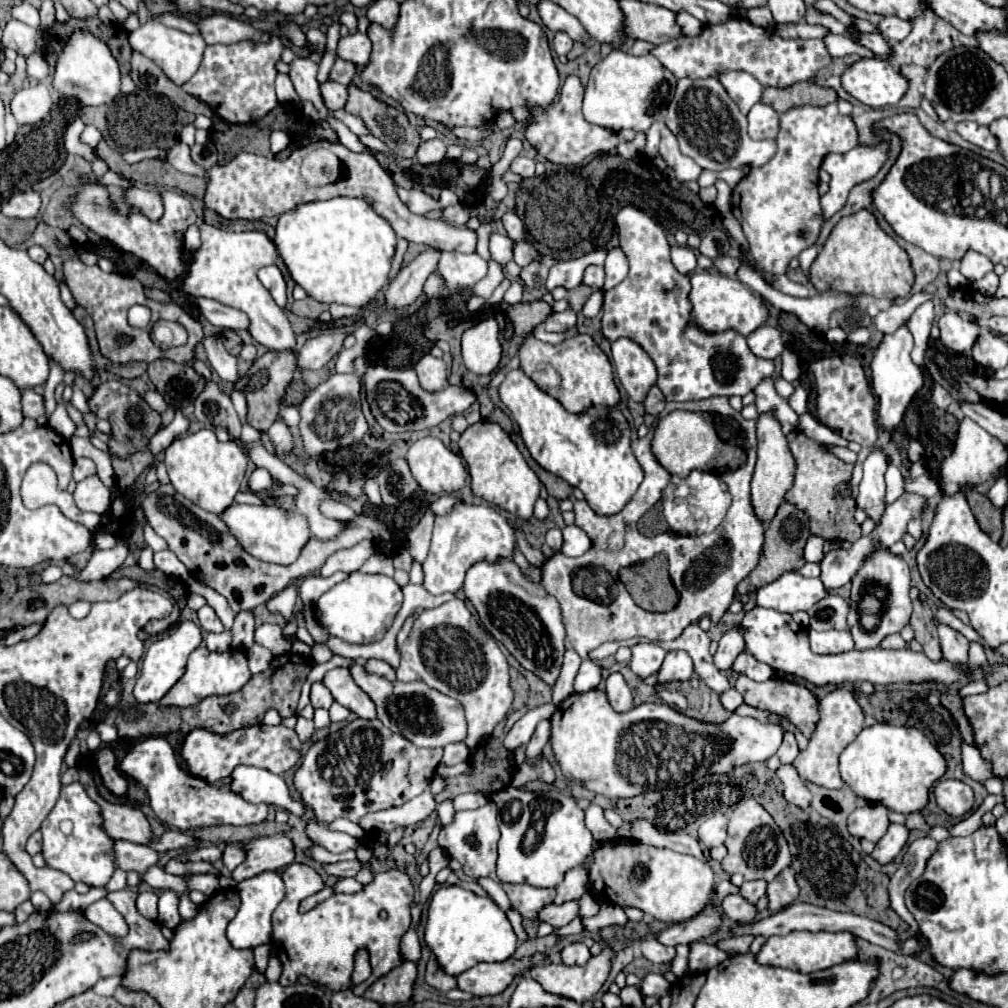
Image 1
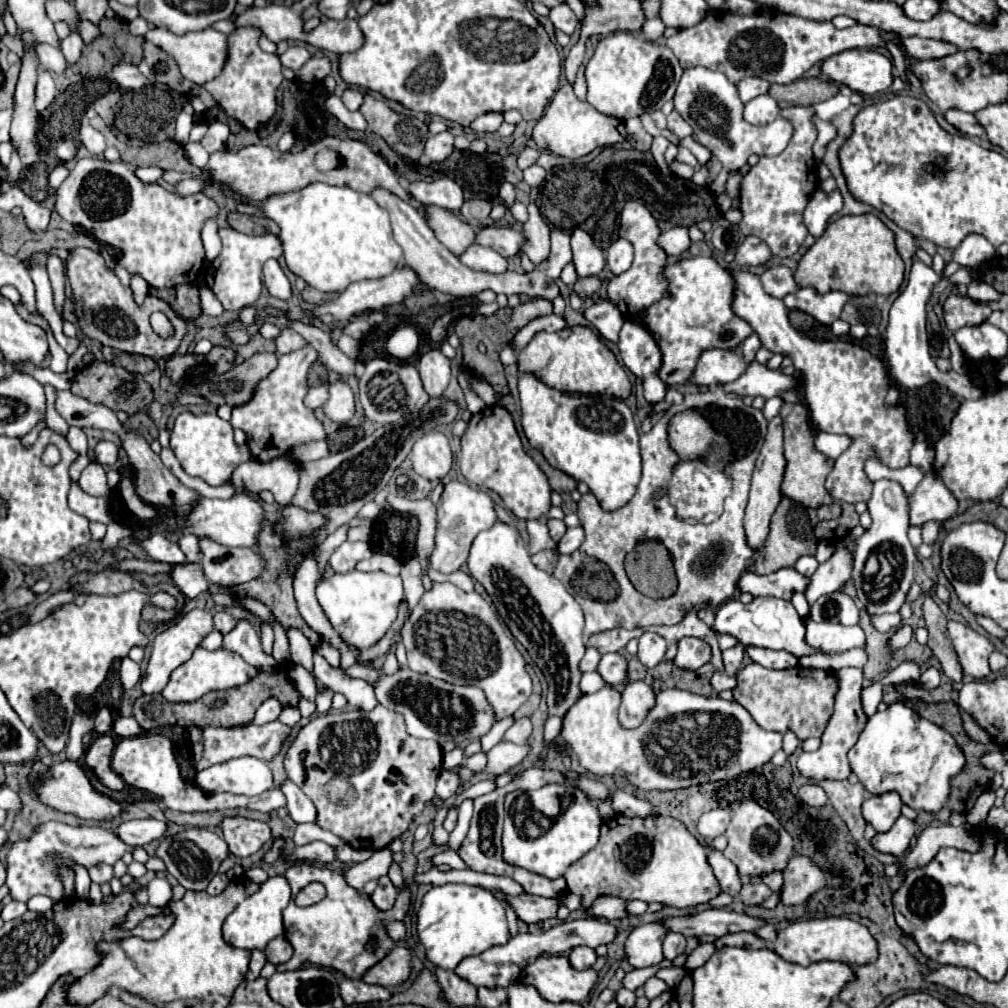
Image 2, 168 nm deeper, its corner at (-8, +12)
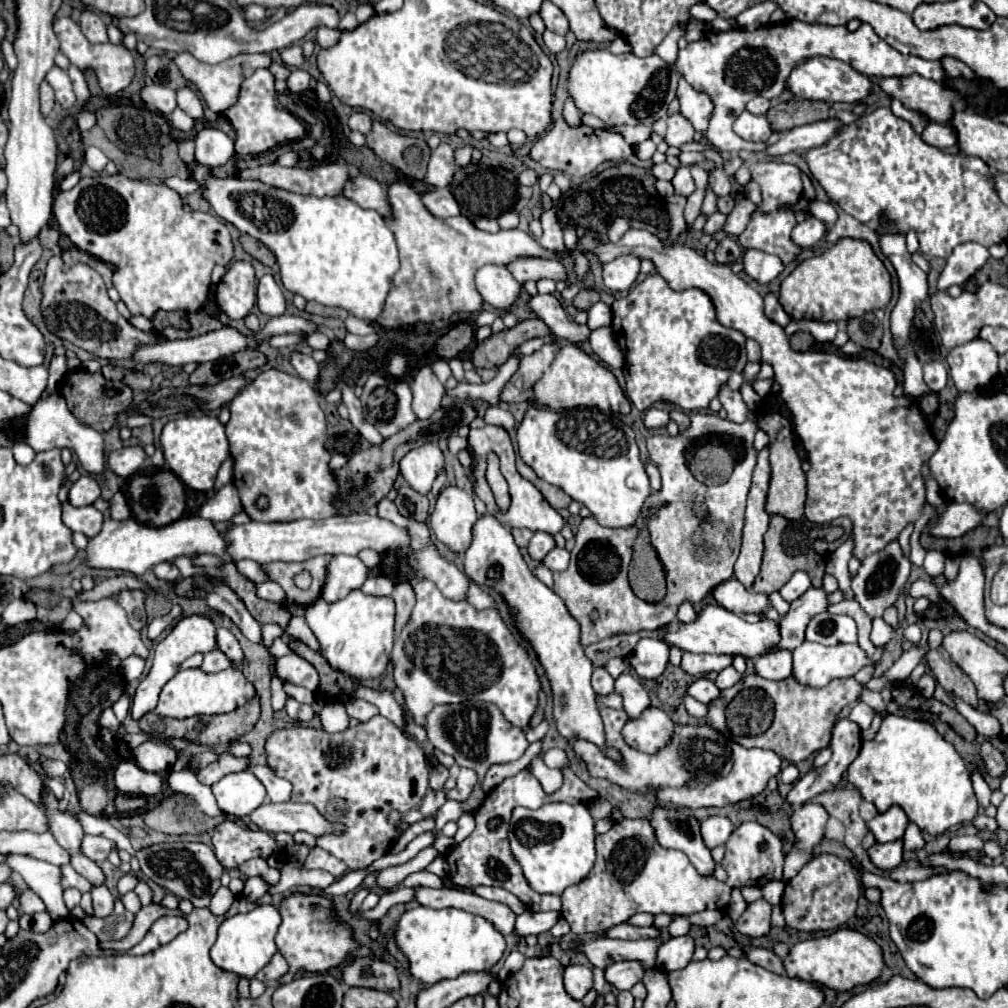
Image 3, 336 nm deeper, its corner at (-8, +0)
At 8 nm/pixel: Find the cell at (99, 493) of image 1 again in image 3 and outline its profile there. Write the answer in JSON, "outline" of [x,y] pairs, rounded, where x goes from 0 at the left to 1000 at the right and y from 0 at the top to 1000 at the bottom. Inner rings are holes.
{"outline":[[[84,470],[76,478],[72,478],[72,482],[68,484],[68,500],[74,500],[76,504],[88,502],[98,494],[98,490],[100,490],[100,486],[98,486],[96,476],[92,472]]]}

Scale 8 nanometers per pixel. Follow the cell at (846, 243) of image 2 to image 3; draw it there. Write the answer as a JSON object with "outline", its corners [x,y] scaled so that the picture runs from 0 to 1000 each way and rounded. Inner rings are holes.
{"outline":[[[836,236],[818,248],[814,254],[797,258],[777,280],[773,288],[773,302],[787,317],[813,317],[813,319],[834,319],[842,315],[852,315],[858,310],[866,310],[870,306],[878,306],[884,298],[884,276],[874,258],[868,254],[864,244],[856,238]]]}

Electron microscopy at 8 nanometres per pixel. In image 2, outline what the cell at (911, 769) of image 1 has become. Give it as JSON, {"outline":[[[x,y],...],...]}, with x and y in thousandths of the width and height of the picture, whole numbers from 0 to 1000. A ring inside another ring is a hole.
{"outline":[[[894,696],[862,710],[850,738],[842,744],[842,758],[864,788],[888,784],[906,804],[930,806],[941,790],[941,774],[953,766],[957,752],[941,726],[914,712]]]}

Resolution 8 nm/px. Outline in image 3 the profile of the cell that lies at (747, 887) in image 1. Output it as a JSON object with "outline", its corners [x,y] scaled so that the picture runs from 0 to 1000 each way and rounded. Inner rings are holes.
{"outline":[[[755,891],[741,899],[729,921],[743,931],[755,931],[761,929],[765,923],[763,911],[765,911],[765,897]]]}

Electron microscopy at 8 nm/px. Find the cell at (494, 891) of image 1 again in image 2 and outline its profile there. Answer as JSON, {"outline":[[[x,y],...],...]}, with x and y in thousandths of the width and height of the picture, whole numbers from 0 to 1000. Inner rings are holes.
{"outline":[[[443,843],[443,845],[439,845],[439,847],[434,847],[434,849],[430,851],[430,857],[432,857],[432,859],[436,859],[436,857],[445,857],[445,859],[451,861],[451,863],[461,863],[461,861],[463,861],[463,857],[459,857],[457,849],[455,849],[451,843]]]}

